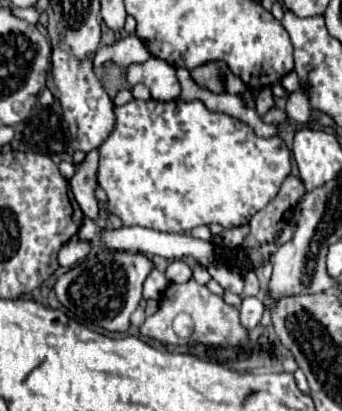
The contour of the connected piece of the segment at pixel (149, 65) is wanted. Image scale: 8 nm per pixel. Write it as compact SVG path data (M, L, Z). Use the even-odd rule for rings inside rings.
M150 57L142 65L130 65L128 83L130 85L144 83L150 89L152 99L158 99L158 101L172 101L172 99L178 99L180 95L176 69L156 57Z

